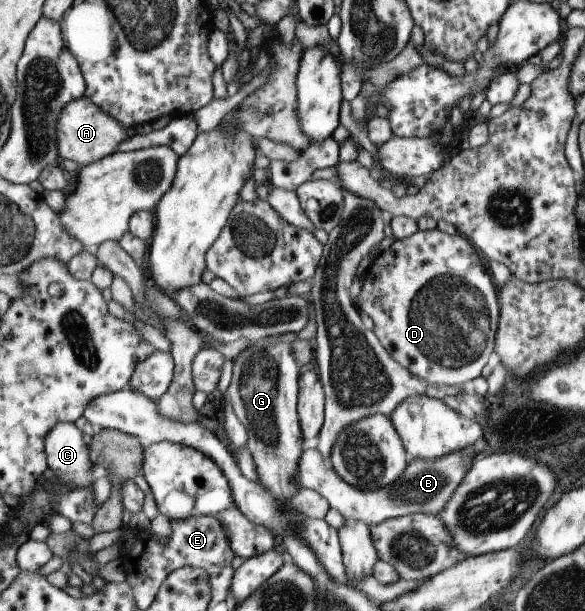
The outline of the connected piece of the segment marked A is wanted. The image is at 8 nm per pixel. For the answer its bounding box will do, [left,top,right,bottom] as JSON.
[55,96,127,167]

